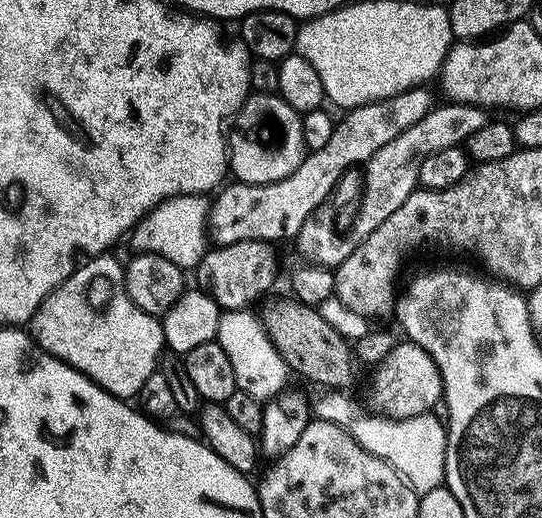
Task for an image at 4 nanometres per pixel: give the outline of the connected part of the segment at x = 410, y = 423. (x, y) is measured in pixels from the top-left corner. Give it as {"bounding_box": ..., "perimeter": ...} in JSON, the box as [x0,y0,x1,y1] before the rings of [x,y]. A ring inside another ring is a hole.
{"bounding_box":[314,391,447,494],"perimeter":[[[342,391],[327,392],[314,411],[317,418],[346,428],[360,445],[380,459],[385,459],[417,494],[424,494],[443,484],[445,473],[445,445],[447,428],[435,414],[416,415],[414,418],[389,419],[381,415],[354,417],[354,407]]]}

